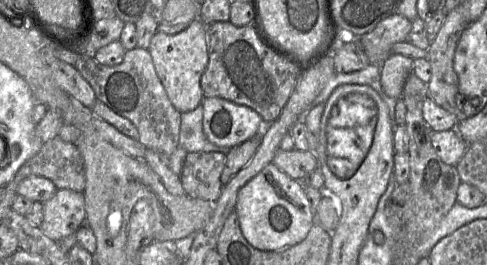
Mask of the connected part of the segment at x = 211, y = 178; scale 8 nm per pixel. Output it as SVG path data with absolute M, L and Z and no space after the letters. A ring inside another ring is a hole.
M221 152L188 153L179 176L186 195L214 203L222 191L220 176L225 164L226 154Z

